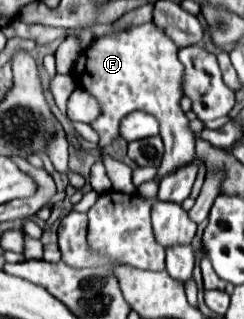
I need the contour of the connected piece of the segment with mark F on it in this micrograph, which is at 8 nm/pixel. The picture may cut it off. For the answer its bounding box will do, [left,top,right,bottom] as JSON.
[72,23,194,179]

